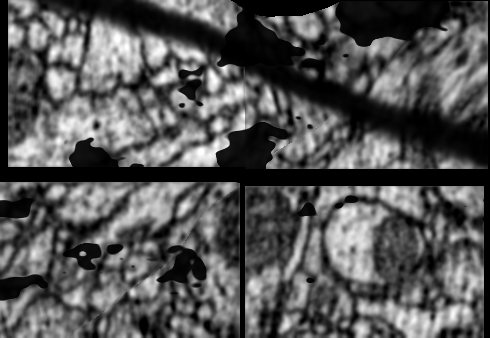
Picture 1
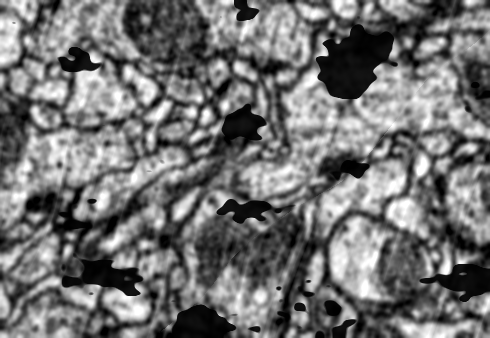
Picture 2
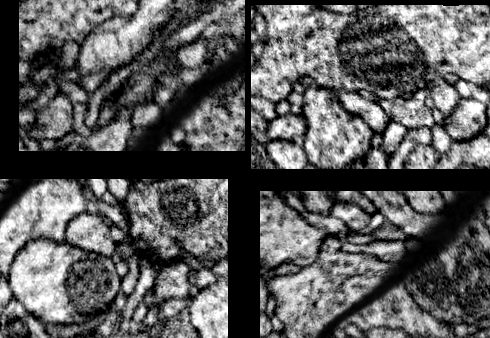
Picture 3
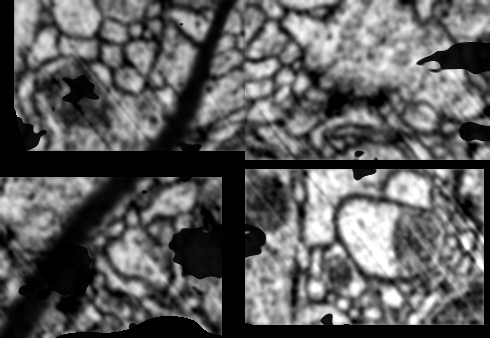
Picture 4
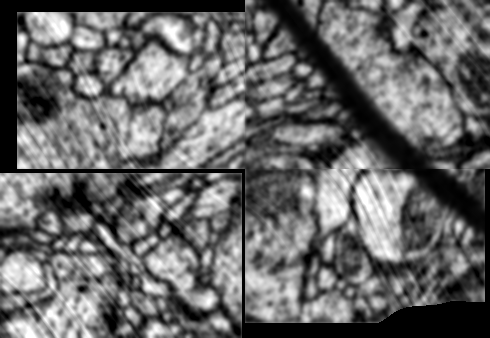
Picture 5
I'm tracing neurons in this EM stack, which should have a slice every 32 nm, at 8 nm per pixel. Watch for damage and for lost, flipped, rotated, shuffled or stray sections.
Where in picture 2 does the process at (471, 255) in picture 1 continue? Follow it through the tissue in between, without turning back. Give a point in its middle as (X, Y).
(477, 301)

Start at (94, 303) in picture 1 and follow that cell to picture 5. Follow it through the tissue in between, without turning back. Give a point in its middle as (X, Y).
(172, 261)

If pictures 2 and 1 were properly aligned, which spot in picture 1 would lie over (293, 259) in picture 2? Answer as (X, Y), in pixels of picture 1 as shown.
(290, 248)

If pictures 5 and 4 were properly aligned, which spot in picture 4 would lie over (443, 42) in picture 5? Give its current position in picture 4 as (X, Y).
(464, 24)

